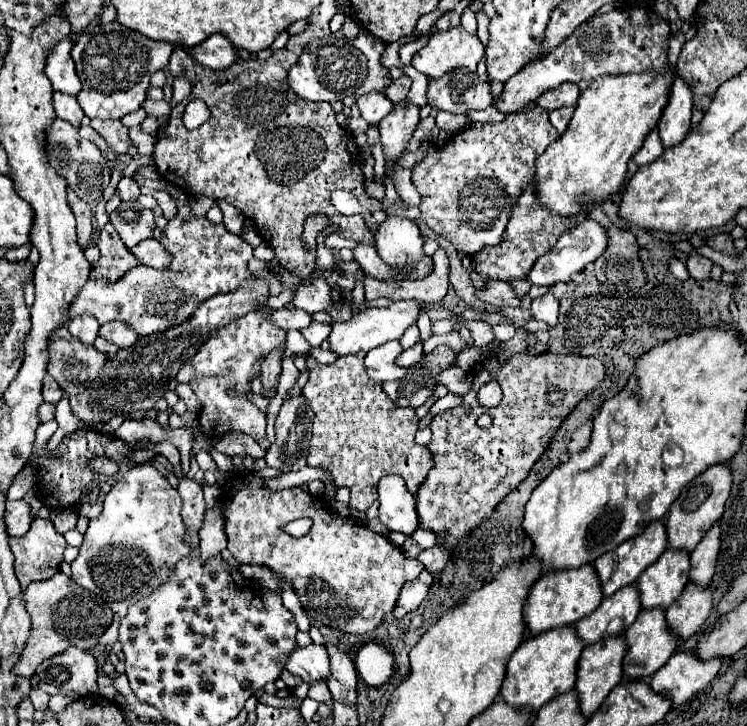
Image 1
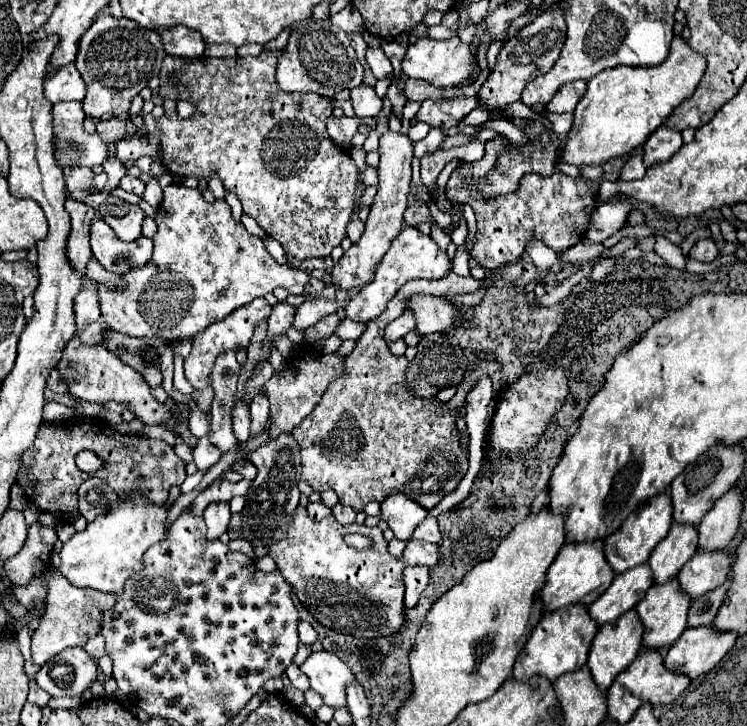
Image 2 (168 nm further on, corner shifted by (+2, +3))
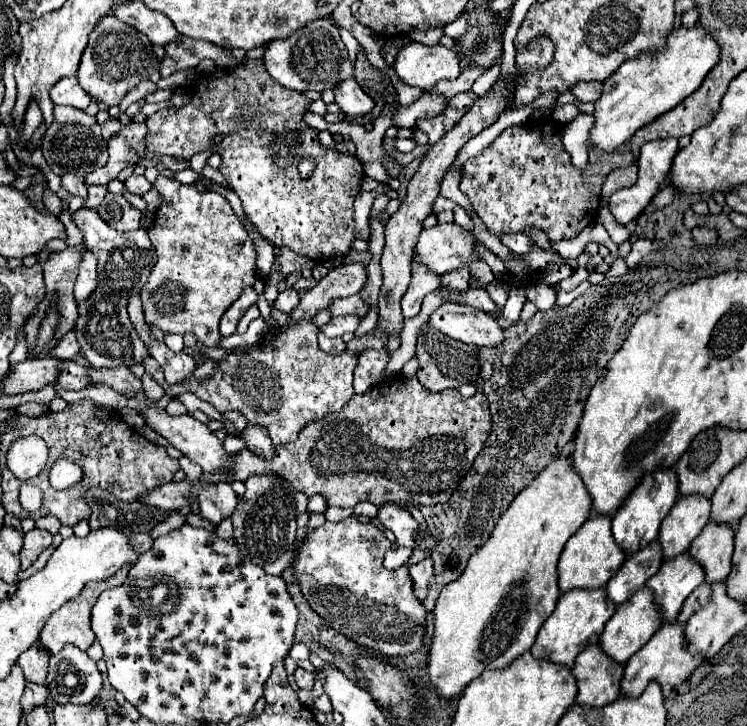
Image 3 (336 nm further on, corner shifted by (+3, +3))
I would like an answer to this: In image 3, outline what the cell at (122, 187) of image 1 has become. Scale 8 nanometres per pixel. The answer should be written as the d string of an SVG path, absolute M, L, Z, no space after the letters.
M132 175L132 177L126 179L124 185L126 185L126 189L130 193L136 193L136 195L144 195L144 193L148 193L152 189L152 185L146 181L144 175Z

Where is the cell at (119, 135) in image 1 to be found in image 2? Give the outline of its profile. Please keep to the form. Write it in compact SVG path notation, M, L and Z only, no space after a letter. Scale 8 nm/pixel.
M123 139L123 141L117 143L117 157L123 163L127 163L131 159L139 159L143 155L149 155L151 159L157 159L159 149L149 147L147 139Z

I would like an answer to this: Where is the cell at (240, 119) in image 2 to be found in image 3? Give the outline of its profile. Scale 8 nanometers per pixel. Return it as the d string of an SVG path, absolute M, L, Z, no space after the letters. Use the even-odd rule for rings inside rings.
M256 59L256 61L246 61L244 67L236 67L236 69L216 69L214 75L202 75L194 87L192 87L192 99L188 105L184 107L178 107L178 109L162 109L162 111L156 111L152 117L146 119L146 127L148 127L148 133L146 133L146 149L150 153L156 153L156 157L174 157L174 159L184 159L188 161L192 155L200 153L200 151L206 151L212 147L212 139L216 135L222 135L224 141L220 147L216 147L214 151L218 151L222 155L222 165L220 165L220 173L224 175L224 179L228 181L230 189L240 197L242 201L242 207L244 207L244 213L246 217L258 227L258 231L272 243L272 245L278 245L278 247L290 247L292 251L296 251L298 255L304 255L312 261L328 261L332 257L338 257L338 255L348 255L350 247L352 247L352 241L354 241L354 199L356 195L360 193L360 183L362 183L362 177L364 177L364 171L362 171L362 163L356 159L356 157L348 157L344 153L338 153L334 149L328 149L324 147L320 141L318 141L318 131L316 129L310 129L304 121L302 121L302 115L308 111L308 99L302 95L302 93L292 93L292 89L284 89L280 87L276 81L272 81L272 77L266 73L264 69L264 61L262 59ZM304 157L312 157L316 161L316 171L310 179L300 179L298 175L298 163L300 159Z

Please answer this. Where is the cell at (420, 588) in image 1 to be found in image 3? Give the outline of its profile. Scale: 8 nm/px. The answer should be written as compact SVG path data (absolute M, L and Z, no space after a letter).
M424 557L420 563L412 565L410 567L410 575L414 579L414 591L416 591L416 597L420 601L424 601L424 597L428 595L428 585L430 585L430 579L434 575L434 567L432 567L432 559L430 557Z

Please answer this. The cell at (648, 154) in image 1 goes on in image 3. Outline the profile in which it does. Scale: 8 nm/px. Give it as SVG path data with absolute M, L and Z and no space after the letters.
M636 165L626 167L626 169L614 169L602 185L602 197L608 199L614 191L624 189L624 187L632 187L636 183L636 179L638 179L638 167Z

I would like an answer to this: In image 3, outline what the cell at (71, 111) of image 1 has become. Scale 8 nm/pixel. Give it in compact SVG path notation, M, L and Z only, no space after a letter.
M54 107L54 121L48 127L46 135L42 137L40 149L42 149L50 169L60 177L72 173L72 175L84 179L92 169L98 169L102 165L106 165L106 161L108 161L106 143L102 139L96 117L90 117L84 111L74 109L74 107Z

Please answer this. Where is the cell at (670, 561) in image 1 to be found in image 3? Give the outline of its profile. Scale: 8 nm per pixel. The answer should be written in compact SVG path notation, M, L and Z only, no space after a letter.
M678 497L670 513L660 525L660 543L664 559L684 553L694 537L700 535L710 517L710 499L706 497Z

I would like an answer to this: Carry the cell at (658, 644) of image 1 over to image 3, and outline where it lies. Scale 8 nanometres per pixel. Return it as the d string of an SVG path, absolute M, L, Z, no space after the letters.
M688 551L662 563L658 573L648 579L648 587L654 591L664 621L676 619L682 603L700 583L704 583L704 569L692 561Z

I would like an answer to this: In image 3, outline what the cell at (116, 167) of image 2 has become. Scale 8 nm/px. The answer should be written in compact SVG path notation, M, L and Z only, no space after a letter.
M146 123L124 125L116 135L108 139L108 153L110 153L108 163L96 169L94 173L86 175L84 181L90 185L106 185L108 181L116 179L122 169L126 169L128 165L136 165L142 159L140 153L144 153L146 149L144 135L146 135Z

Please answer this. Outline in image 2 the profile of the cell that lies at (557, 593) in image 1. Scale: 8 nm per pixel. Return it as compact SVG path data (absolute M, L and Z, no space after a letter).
M603 541L597 543L565 543L555 561L551 563L547 577L545 577L545 585L539 591L539 601L543 605L545 611L557 611L561 607L567 605L591 605L597 597L601 597L601 593L605 593L605 589L611 585L615 573L611 571L611 567L607 565L605 557L603 557Z

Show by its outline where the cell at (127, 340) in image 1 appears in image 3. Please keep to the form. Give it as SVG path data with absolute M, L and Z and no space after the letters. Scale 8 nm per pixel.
M70 331L70 333L66 333L66 335L60 339L60 343L52 349L50 355L52 355L52 357L58 357L58 359L72 359L78 351L80 351L80 349L78 349L76 333Z

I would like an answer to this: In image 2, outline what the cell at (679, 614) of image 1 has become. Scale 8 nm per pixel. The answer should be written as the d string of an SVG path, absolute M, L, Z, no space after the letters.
M697 551L693 559L681 569L677 581L685 595L697 599L719 587L727 579L729 567L731 567L731 559L727 557L725 551L717 551L717 553Z

